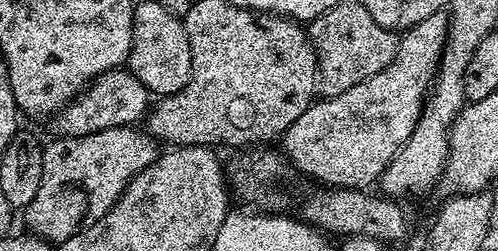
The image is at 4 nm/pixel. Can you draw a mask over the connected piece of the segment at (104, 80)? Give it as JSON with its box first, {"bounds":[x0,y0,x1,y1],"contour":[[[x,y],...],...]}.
{"bounds":[58,69,152,138],"contour":[[[128,69],[105,71],[88,84],[85,92],[74,96],[59,114],[58,123],[61,134],[67,138],[72,136],[88,136],[90,133],[102,132],[106,128],[131,126],[149,112],[152,106],[152,92],[138,80]]]}

